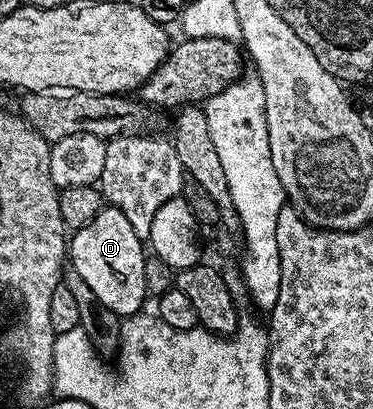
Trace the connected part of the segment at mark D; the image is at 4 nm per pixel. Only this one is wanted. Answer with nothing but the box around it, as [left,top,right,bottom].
[67,205,147,316]

